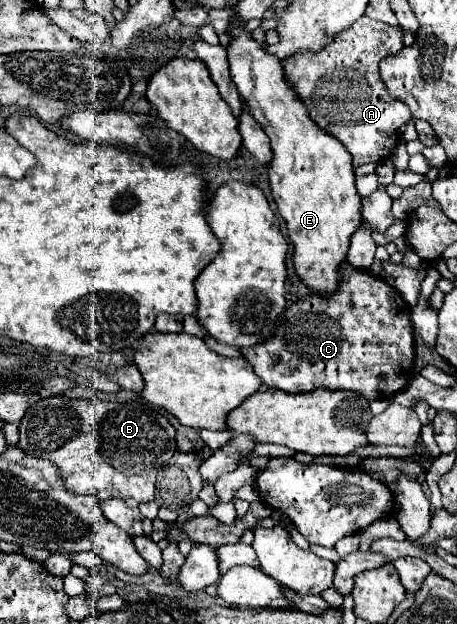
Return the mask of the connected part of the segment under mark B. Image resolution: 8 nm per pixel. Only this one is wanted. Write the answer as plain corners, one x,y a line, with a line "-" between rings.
51,396
43,398
29,408
25,418
19,424
19,444
21,450
35,458
51,460
63,478
65,490
73,494
91,494
99,500
121,498
127,506
135,508
141,502
151,502
155,490
155,476
159,468
175,454
175,428
169,424
169,418
155,408
149,408
141,400
133,402
103,402
89,398
67,398

